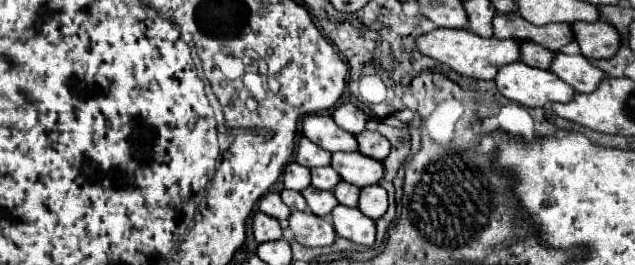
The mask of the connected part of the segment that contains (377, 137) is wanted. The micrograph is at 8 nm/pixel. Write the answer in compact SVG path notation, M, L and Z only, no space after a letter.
M361 131L355 135L357 143L359 143L359 151L375 161L383 161L389 151L391 151L391 143L377 131Z

